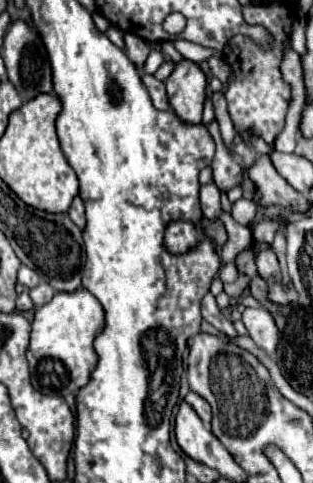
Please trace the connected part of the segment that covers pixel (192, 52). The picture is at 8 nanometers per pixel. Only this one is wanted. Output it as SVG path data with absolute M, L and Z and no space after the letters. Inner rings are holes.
M175 39L173 45L175 45L175 49L177 49L185 59L189 59L189 61L193 61L193 63L207 61L211 55L223 55L223 53L215 53L215 51L211 51L211 49L205 49L205 47L201 47L201 45L191 43L191 41L185 41L185 39Z

